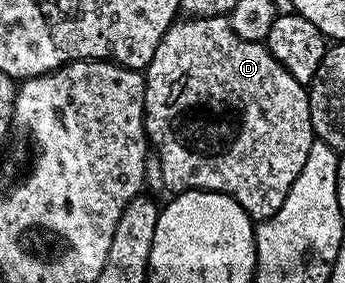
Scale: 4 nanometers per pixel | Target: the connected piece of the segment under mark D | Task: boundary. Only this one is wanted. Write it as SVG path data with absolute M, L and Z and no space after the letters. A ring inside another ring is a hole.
M227 16L183 18L172 24L170 30L161 38L153 58L147 63L145 79L147 85L145 86L143 125L147 131L150 147L161 166L163 188L166 191L169 190L168 193L220 192L233 198L255 222L268 220L270 216L277 214L277 210L281 210L281 202L285 202L297 174L301 174L301 166L305 166L305 158L309 158L309 146L314 144L316 139L311 125L308 89L301 82L297 82L297 78L293 78L293 74L289 74L289 70L285 70L277 62L277 58L273 58L266 43L249 42L245 38L237 38L237 34L233 34L233 26Z

